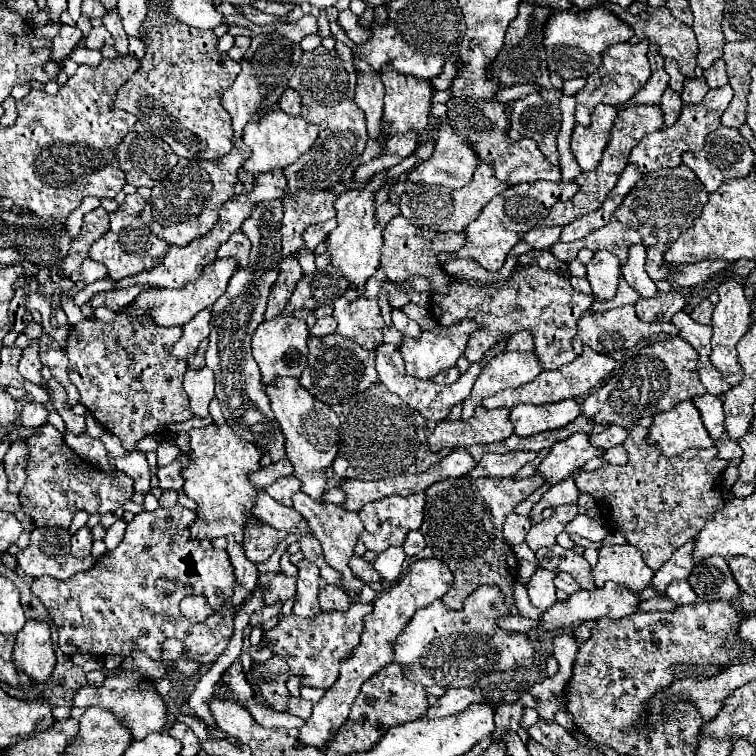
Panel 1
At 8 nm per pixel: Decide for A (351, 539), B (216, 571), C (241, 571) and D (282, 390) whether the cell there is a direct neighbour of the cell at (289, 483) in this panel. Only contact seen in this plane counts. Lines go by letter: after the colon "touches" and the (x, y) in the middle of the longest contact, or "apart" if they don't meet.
A: touches (292, 496)
B: apart
C: apart
D: touches (299, 481)

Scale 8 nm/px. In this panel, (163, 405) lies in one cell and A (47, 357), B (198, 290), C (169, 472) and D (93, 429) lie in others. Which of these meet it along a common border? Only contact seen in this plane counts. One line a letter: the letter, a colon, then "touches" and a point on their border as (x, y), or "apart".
A: touches (68, 375)
B: touches (150, 321)
C: apart
D: touches (96, 419)

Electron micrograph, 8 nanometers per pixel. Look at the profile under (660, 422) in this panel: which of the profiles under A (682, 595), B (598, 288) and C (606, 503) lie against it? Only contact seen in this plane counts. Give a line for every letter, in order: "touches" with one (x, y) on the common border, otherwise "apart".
A: apart
B: apart
C: touches (653, 446)

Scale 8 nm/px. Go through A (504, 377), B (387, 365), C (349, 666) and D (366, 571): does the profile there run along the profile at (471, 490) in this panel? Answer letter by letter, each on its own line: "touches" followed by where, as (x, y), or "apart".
A: apart
B: apart
C: touches (448, 569)
D: apart

